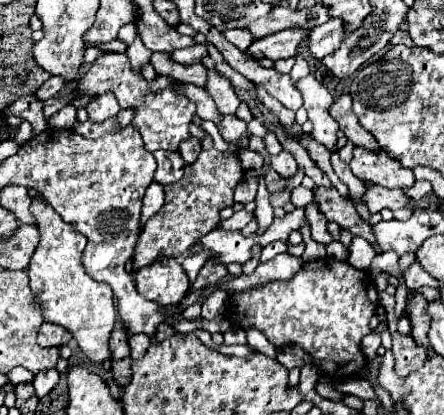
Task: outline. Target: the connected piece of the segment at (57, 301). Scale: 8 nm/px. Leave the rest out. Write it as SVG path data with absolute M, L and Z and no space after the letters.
M32 197L30 211L36 217L36 227L40 229L40 243L30 259L28 277L32 291L38 297L38 305L44 311L44 319L70 331L82 353L92 363L104 363L110 359L108 339L116 323L112 289L110 285L98 283L86 275L80 261L86 247L86 237L78 233L72 223L66 223L42 197Z

